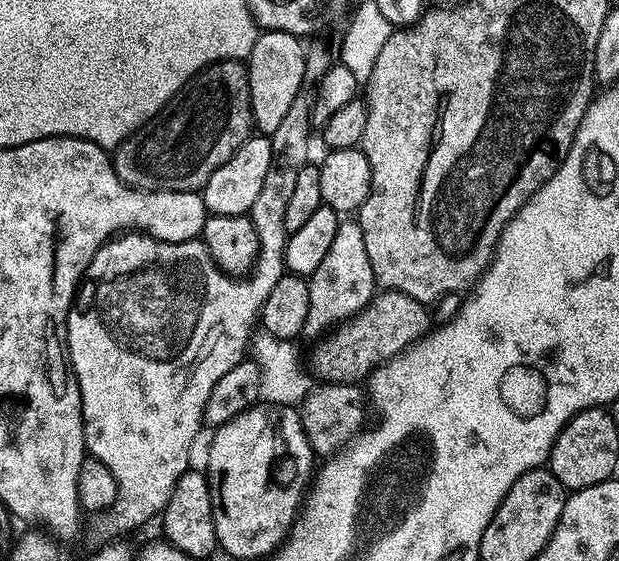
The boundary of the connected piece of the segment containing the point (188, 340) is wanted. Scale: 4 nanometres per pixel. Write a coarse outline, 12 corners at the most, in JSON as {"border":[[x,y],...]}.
{"border":[[315,88],[269,136],[249,278],[198,239],[122,233],[66,322],[86,450],[118,496],[94,545],[161,516],[216,381],[286,262]]}

